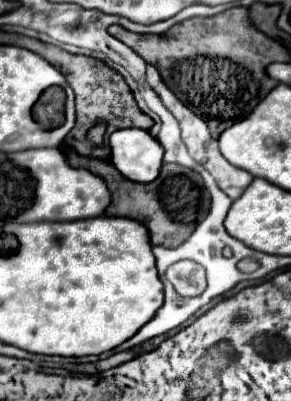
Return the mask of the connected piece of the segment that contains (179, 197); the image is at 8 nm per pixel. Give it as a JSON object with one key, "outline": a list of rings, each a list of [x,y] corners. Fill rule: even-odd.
{"outline":[[[74,149],[66,153],[66,159],[72,167],[84,167],[94,175],[100,175],[112,193],[112,203],[106,209],[106,215],[132,217],[134,221],[140,221],[144,227],[148,227],[152,245],[178,247],[196,229],[202,213],[202,189],[204,189],[202,177],[196,171],[180,165],[164,165],[158,179],[146,185],[124,179],[124,175],[118,173],[118,169],[110,161],[80,157]]]}

